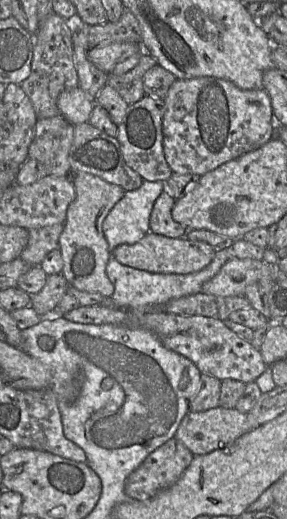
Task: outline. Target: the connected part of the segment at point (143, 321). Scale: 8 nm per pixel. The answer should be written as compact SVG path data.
M112 305L80 306L61 314L69 321L82 324L115 324L128 328L145 328L154 333L161 343L191 360L201 374L219 380L234 379L245 384L255 381L269 367L259 350L226 327L223 321L205 316L181 316L163 309L148 313L131 313Z

